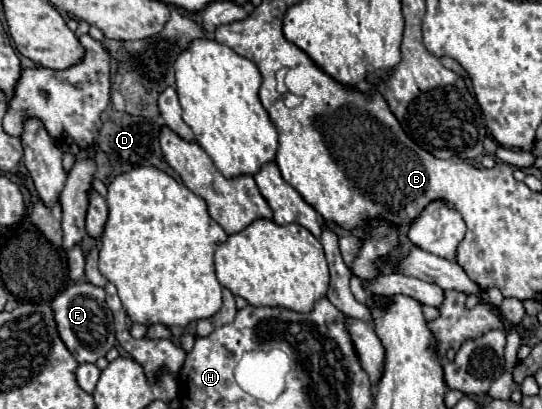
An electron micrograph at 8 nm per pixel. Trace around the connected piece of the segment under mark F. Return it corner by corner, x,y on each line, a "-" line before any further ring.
77,282
65,292
61,292
53,302
53,314
59,328
59,336
69,348
69,352
77,358
77,362
97,362
97,358
105,356
115,342
115,328
111,310
105,304
105,290
93,286
89,282

